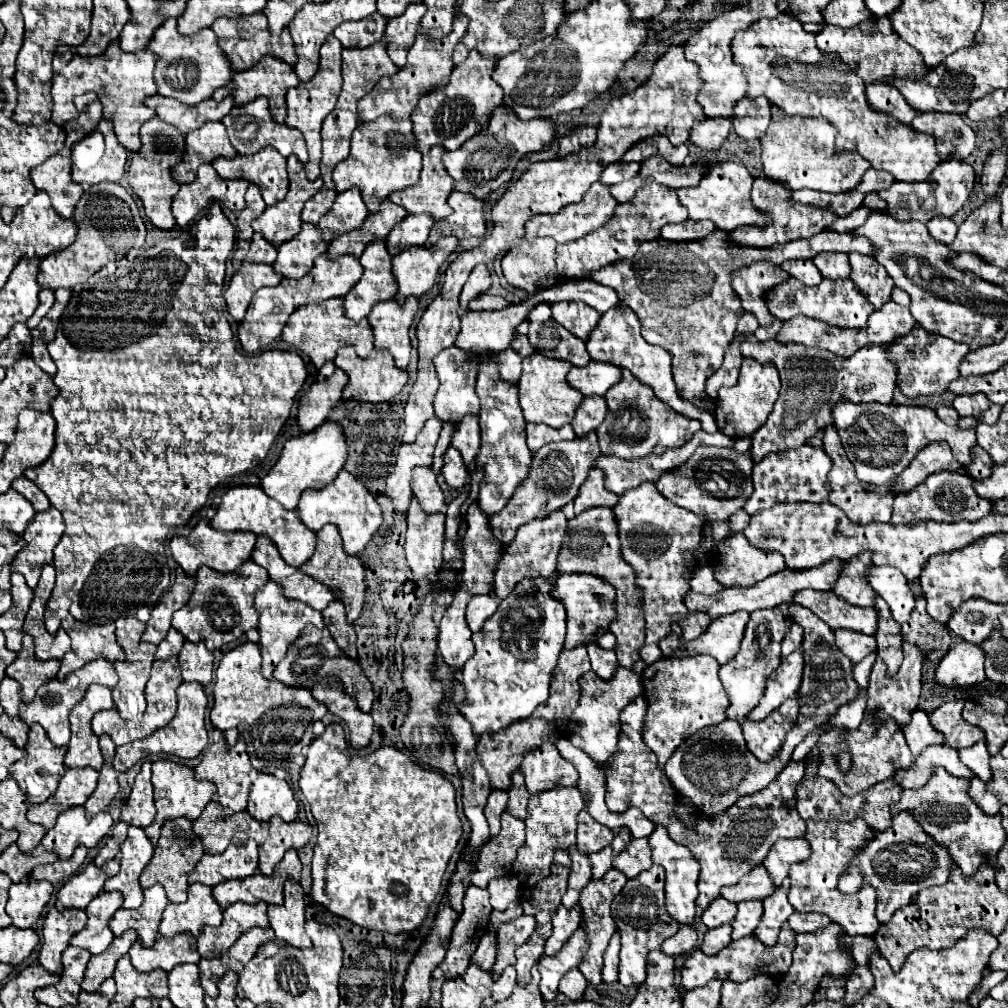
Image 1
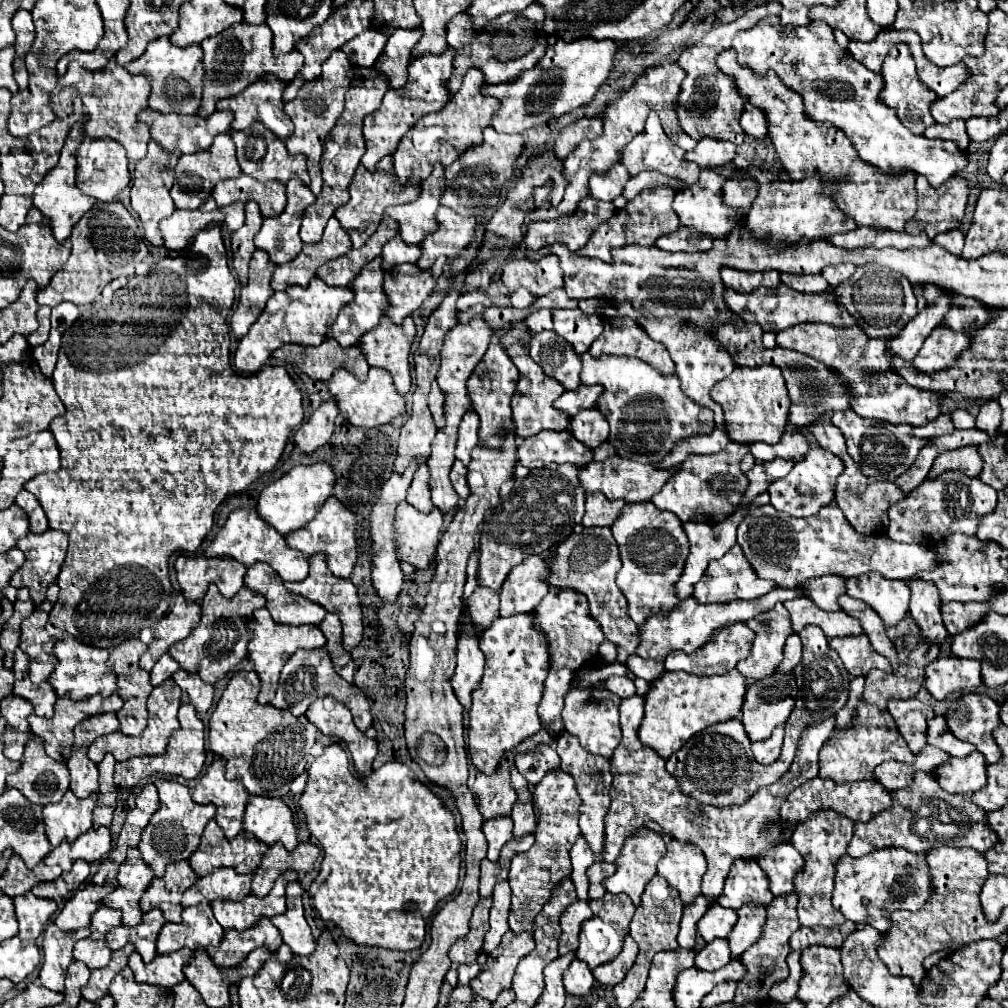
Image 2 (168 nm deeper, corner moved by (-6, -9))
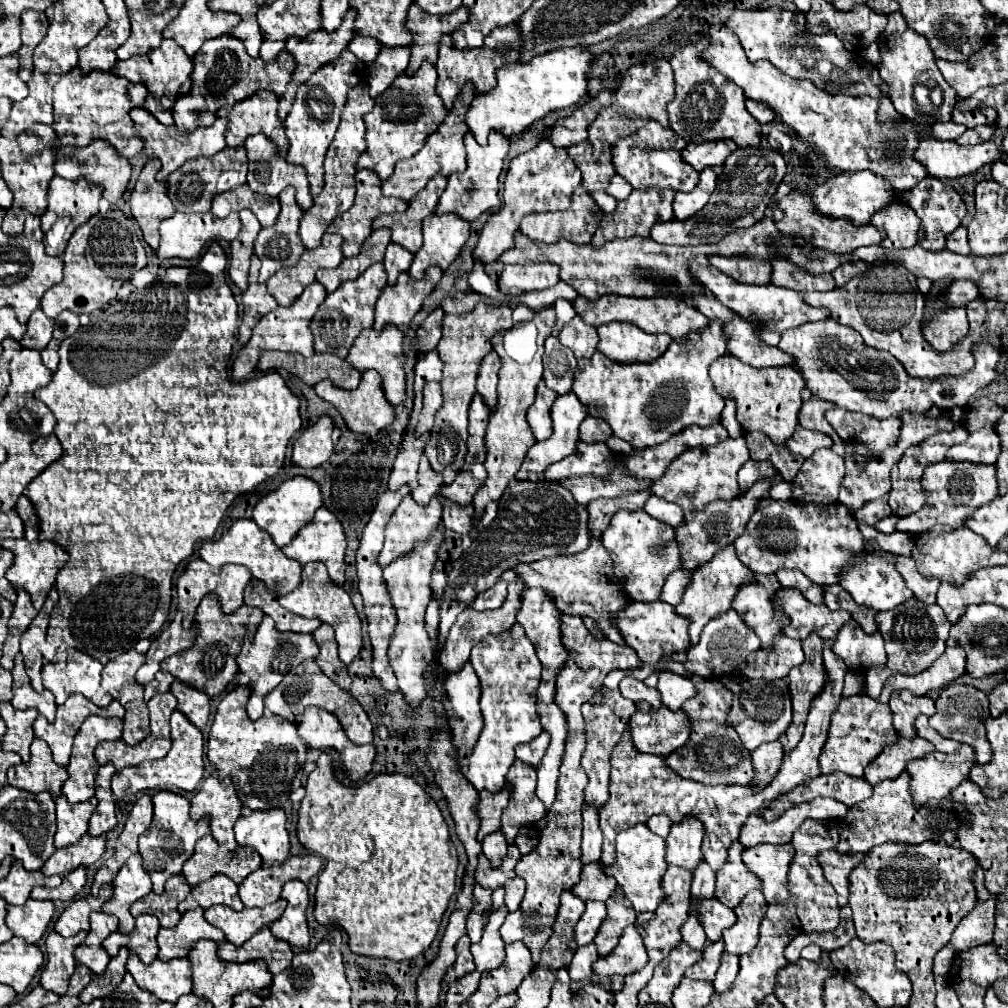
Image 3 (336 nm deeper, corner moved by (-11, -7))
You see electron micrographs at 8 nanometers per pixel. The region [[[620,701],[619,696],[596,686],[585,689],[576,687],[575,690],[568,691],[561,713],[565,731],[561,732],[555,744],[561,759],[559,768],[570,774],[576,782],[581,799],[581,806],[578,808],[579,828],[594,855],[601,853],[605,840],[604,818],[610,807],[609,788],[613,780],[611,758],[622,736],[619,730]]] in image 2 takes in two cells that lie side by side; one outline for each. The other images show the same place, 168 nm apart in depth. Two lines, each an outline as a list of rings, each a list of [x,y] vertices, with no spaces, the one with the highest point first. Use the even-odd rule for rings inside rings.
[[[587,687],[568,691],[562,709],[562,720],[565,722],[565,731],[578,738],[580,745],[591,754],[611,759],[616,750],[622,733],[619,730],[619,707],[621,698],[611,694],[607,689]]]
[[[568,731],[561,732],[558,739],[556,739],[555,746],[558,756],[561,759],[561,766],[559,768],[574,778],[578,795],[580,795],[581,806],[578,808],[578,813],[581,835],[587,840],[594,855],[599,855],[605,840],[604,818],[606,817],[611,802],[609,795],[609,788],[613,780],[611,774],[611,759],[586,751],[580,745],[578,738],[574,737],[573,734],[569,734]]]

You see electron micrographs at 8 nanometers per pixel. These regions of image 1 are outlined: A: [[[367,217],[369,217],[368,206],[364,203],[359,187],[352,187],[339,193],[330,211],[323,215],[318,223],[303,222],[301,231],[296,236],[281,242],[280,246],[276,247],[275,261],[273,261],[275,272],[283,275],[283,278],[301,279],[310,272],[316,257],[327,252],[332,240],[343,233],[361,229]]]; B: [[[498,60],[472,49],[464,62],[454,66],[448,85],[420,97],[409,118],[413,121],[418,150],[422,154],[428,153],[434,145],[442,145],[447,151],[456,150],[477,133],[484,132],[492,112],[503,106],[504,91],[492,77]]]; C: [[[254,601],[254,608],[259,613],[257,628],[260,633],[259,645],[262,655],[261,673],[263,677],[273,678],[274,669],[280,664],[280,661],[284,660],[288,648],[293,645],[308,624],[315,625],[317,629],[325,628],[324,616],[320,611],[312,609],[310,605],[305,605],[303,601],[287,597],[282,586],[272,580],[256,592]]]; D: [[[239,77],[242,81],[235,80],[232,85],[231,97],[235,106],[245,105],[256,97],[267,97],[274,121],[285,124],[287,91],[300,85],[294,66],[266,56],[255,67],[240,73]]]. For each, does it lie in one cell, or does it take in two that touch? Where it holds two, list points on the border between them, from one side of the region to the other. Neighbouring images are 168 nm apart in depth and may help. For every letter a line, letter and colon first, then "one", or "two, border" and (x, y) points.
A: one
B: one
C: one
D: one

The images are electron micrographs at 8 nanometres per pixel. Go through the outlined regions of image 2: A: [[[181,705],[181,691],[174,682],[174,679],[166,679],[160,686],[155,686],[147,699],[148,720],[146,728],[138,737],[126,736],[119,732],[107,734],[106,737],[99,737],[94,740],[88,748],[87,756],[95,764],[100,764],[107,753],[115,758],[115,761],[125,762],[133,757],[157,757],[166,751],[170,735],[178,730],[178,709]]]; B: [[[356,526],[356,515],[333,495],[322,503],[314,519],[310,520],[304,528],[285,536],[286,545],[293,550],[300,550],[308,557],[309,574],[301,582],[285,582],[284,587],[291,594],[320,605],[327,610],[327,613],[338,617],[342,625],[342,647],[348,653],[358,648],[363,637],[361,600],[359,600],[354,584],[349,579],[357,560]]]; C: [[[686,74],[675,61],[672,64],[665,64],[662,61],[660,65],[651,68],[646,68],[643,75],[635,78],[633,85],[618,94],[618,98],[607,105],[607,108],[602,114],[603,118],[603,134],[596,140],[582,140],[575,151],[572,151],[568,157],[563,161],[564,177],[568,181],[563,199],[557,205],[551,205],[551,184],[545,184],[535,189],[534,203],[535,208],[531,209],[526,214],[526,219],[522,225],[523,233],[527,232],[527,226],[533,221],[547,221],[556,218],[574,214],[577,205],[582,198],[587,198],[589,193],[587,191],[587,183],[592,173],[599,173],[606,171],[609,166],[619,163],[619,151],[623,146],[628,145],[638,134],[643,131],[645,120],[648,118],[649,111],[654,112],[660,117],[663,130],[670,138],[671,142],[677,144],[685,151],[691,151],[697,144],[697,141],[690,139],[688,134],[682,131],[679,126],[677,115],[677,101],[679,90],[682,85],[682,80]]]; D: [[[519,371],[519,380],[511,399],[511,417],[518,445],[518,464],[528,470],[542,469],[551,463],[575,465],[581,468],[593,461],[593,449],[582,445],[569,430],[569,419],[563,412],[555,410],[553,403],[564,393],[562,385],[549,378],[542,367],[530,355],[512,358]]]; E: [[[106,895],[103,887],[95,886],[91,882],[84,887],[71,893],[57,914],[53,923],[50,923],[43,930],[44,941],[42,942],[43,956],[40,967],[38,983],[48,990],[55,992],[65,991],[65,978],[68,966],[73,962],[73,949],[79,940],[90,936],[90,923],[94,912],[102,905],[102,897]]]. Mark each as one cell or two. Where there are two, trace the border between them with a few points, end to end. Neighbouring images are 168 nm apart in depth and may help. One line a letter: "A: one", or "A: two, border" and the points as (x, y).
A: one
B: two, border (308, 557), (313, 553), (319, 553), (325, 559), (326, 567), (333, 575), (348, 579)
C: one
D: two, border (568, 429), (562, 431), (542, 430), (532, 436), (517, 437)
E: two, border (55, 922), (63, 931), (70, 931), (80, 927), (88, 928)

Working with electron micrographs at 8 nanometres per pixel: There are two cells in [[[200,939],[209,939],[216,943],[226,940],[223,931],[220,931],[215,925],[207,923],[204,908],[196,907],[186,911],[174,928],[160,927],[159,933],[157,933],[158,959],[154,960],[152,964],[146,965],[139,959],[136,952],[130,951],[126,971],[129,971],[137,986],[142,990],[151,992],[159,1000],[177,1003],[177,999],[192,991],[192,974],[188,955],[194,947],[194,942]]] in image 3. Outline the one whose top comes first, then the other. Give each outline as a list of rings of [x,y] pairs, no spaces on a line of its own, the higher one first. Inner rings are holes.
[[[196,907],[186,911],[174,928],[160,927],[157,933],[158,960],[188,957],[194,942],[200,939],[209,939],[216,943],[226,940],[223,931],[207,923],[204,908]]]
[[[130,951],[127,960],[126,971],[129,971],[135,982],[142,990],[147,990],[155,995],[159,1000],[177,1003],[177,999],[192,991],[192,974],[188,957],[171,960],[154,960],[152,964],[143,964],[136,952]]]

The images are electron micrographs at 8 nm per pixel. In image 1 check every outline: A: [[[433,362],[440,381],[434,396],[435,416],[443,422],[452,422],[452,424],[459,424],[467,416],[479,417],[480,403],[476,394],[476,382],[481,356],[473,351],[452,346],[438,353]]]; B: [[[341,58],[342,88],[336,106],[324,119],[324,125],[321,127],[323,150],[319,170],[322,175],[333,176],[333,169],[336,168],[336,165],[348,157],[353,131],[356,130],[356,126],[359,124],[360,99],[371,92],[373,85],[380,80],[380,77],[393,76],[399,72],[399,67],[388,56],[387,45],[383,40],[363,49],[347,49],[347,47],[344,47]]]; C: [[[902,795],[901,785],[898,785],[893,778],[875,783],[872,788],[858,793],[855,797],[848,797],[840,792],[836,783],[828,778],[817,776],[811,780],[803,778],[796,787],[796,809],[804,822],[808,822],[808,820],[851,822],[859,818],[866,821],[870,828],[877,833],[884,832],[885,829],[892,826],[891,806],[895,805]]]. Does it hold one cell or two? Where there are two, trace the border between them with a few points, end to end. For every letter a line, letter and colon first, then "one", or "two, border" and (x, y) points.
A: one
B: one
C: one

